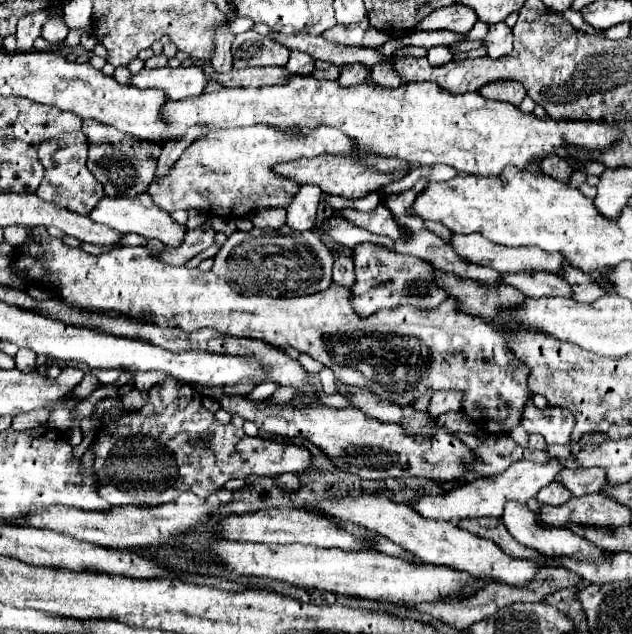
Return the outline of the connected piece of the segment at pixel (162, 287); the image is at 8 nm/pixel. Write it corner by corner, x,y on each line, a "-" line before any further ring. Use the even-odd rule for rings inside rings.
40,225
30,229
28,239
16,249
16,259
18,257
22,257
17,261
18,268
26,273
26,277
32,283
40,283
42,287
60,293
66,303
74,303
82,307
114,309
122,315
130,315
140,321
150,321
158,327
178,327
184,333
212,327
222,335
260,339
274,347
294,347
298,353
306,353
312,359
330,367
336,379
340,379
342,383
356,385
356,387
370,387
372,393
400,405
414,403
422,395
420,387
424,389
432,387
436,391
438,389
460,391
464,395
462,397
464,413
478,425
494,423
498,435
510,435
512,429
520,425
522,411
532,395
526,385
526,379
530,375
528,367
520,363
506,347
510,335
504,335
502,331
500,333
494,331
494,327
488,327
488,323
484,323
482,319
458,313
454,307
456,301
452,299
446,299
436,309
420,311
410,305
404,305
404,307
381,309
369,317
362,318
352,311
348,289
338,285
330,285
326,291
314,295
292,297
292,299
272,299
266,295
244,297
232,291
230,285
224,283
224,279
212,275
212,271
188,269
184,265
182,267
166,265
154,259
144,247
122,247
102,255
90,255
82,249
72,249
66,247
62,241
52,239
50,233

